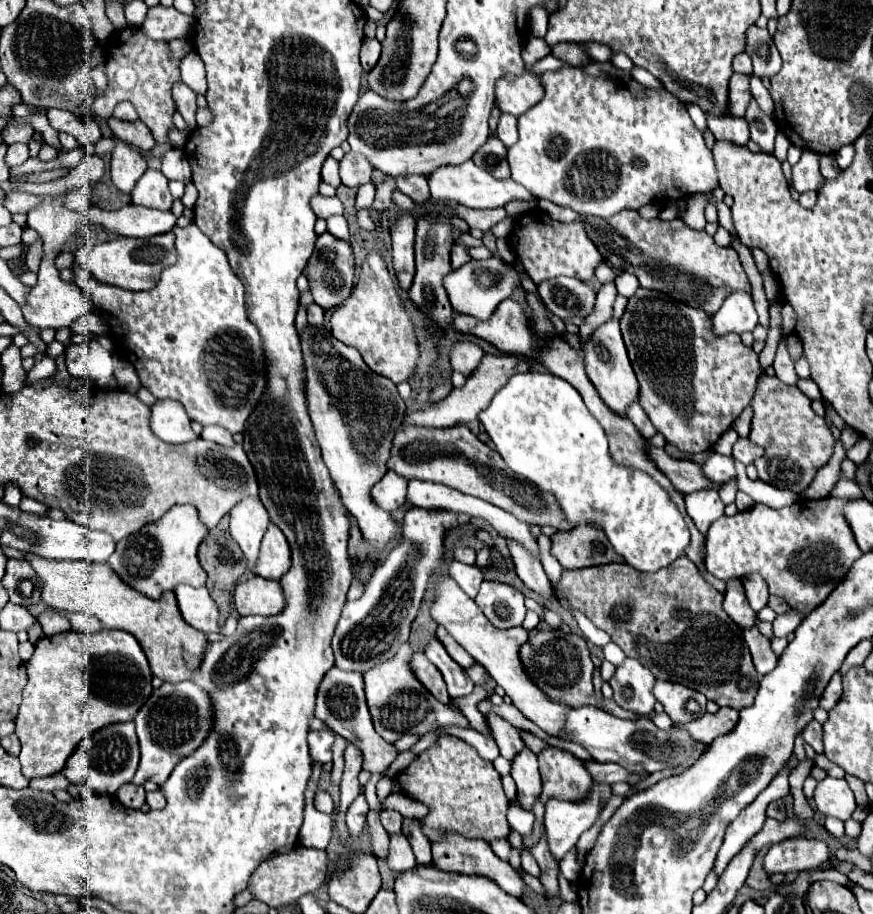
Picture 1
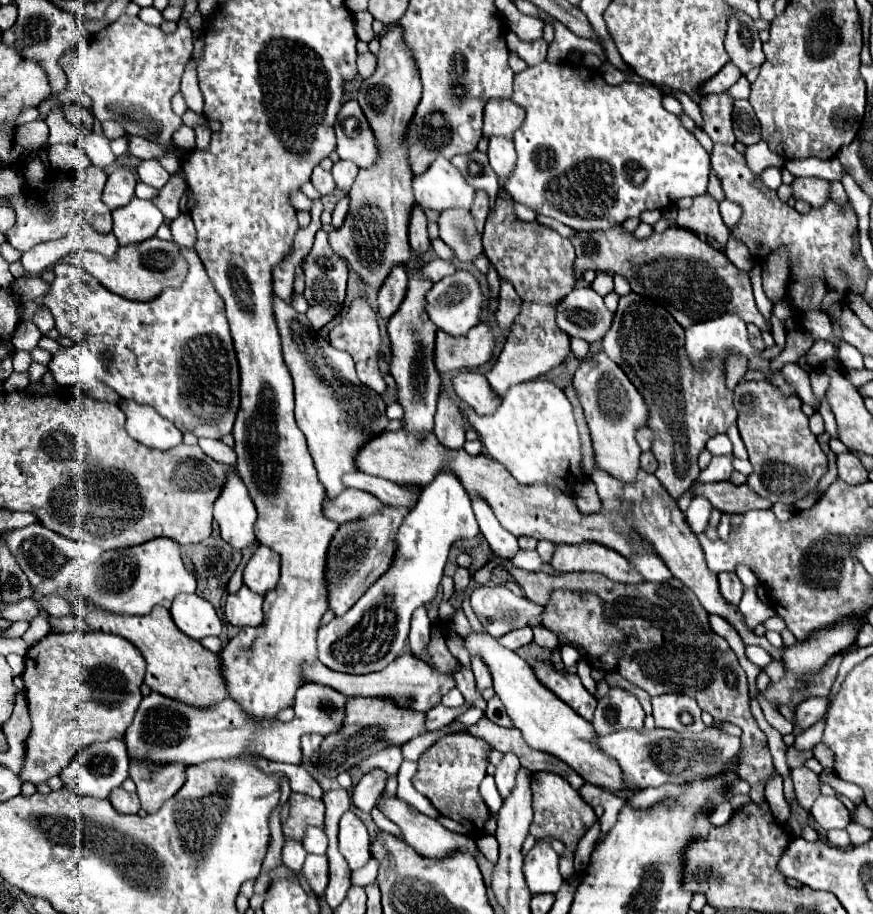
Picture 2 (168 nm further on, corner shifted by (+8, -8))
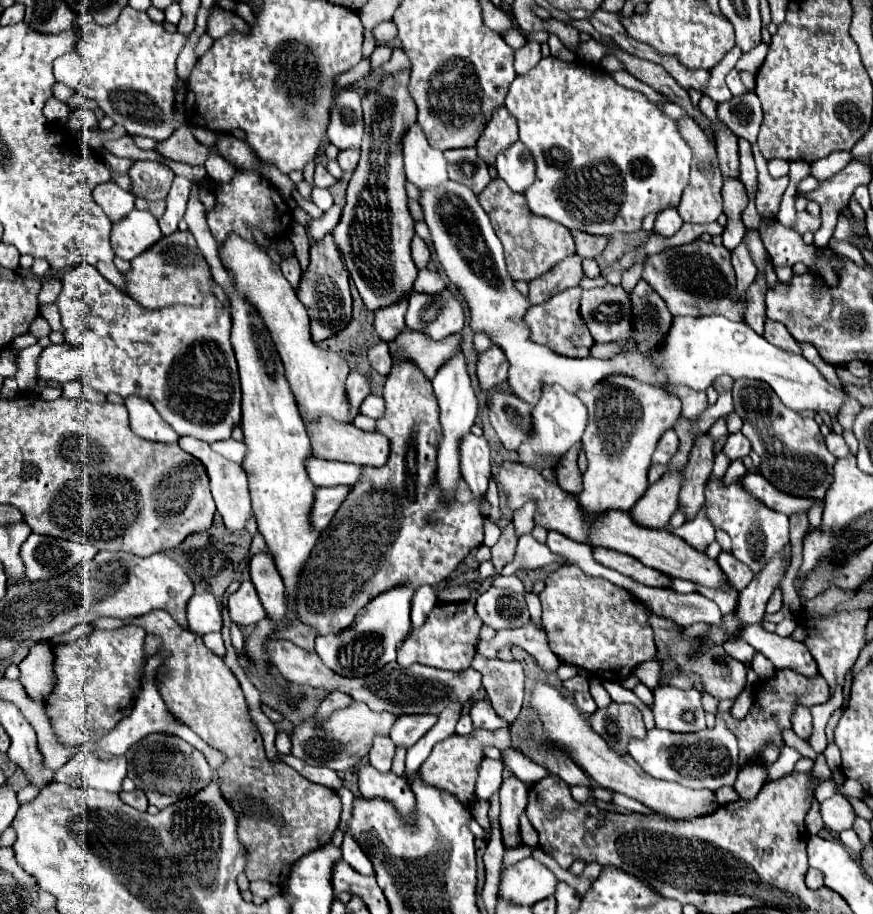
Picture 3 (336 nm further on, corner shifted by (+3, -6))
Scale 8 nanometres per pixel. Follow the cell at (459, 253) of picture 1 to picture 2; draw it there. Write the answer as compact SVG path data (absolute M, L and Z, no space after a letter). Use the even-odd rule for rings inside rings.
M435 258L435 260L431 260L431 262L425 264L423 272L425 272L425 276L431 278L433 282L439 282L441 278L445 278L445 276L449 276L449 274L455 274L457 268L455 268L451 262L445 262L445 260L441 260L441 258Z

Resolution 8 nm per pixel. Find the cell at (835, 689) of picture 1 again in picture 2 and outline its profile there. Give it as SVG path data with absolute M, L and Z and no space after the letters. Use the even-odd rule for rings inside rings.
M807 698L801 702L801 706L797 706L795 710L795 718L797 718L797 726L795 726L795 734L801 734L805 728L813 726L815 722L819 722L825 712L827 712L827 698Z

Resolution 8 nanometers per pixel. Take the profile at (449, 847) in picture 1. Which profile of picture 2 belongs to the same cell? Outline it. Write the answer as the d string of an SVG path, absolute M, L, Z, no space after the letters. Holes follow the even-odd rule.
M381 796L379 802L377 802L377 808L379 808L391 822L395 822L395 824L401 828L405 842L407 842L417 854L421 854L421 856L425 856L425 858L443 860L443 858L451 856L451 854L455 854L455 852L467 850L473 858L477 858L477 844L475 844L473 838L443 828L437 820L423 816L421 812L417 812L417 810L411 808L411 806L407 806L407 804L401 802L399 798L383 798L383 796Z

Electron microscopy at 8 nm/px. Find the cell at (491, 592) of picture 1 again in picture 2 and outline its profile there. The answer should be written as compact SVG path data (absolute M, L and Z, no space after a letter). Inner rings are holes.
M501 586L475 588L471 592L471 608L481 620L483 628L495 638L527 626L527 620L543 610L541 606L529 602L527 598L515 596L511 590Z

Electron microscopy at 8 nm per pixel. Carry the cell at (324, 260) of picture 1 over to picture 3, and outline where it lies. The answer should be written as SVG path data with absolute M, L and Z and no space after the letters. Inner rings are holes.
M332 234L324 236L324 240L320 240L318 244L310 248L310 264L306 272L302 272L302 280L298 284L296 296L308 310L310 334L312 334L314 344L336 336L340 330L348 326L352 318L352 296L350 296L350 286L348 286L348 270L344 268L344 262L340 258L340 252L334 244Z

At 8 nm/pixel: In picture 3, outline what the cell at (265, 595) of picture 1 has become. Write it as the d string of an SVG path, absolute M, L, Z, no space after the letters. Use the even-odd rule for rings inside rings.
M250 580L242 582L240 588L234 594L230 594L228 608L232 622L236 622L238 626L250 626L266 618L266 612L256 596L256 588Z

